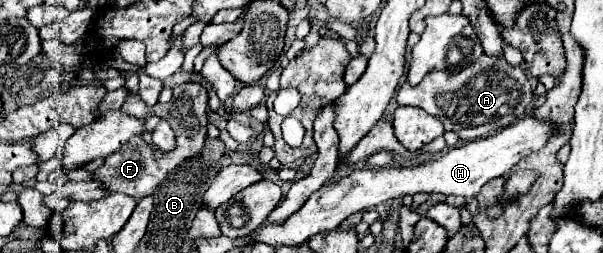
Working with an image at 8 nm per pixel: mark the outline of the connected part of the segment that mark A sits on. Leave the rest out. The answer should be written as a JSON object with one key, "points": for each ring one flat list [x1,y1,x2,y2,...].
{"points":[[482,55,480,61,458,73,428,73,416,87,404,83,396,101,398,105,422,107,426,113,434,115,446,131,454,131,462,141,474,141,492,135,522,117,532,101,532,85,524,69,512,67,500,57]]}

